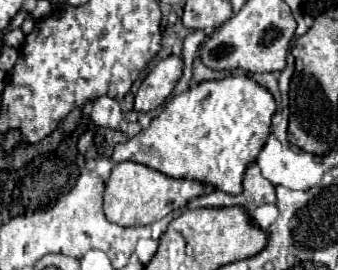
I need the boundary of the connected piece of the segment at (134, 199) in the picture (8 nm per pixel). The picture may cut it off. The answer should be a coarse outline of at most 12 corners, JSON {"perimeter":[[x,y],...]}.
{"perimeter":[[136,162],[116,164],[104,214],[118,226],[158,222],[204,192]]}

